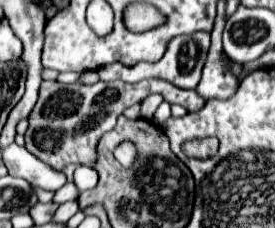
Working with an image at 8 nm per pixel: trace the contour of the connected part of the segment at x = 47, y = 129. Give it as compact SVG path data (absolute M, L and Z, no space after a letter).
M147 79L139 83L123 83L123 81L97 81L93 85L81 83L59 83L59 81L43 81L39 91L39 101L29 115L29 129L25 133L25 147L41 161L49 163L55 169L63 169L69 163L93 167L97 161L97 143L103 133L115 127L117 117L131 105L143 101L151 93L161 93L165 101L179 103L187 111L201 111L207 103L195 91L185 91L163 79Z

